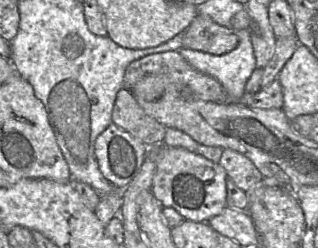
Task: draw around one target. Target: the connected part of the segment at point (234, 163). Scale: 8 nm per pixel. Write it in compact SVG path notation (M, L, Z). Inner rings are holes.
M224 149L218 163L226 170L227 177L245 192L260 185L264 178L249 158L232 149Z

